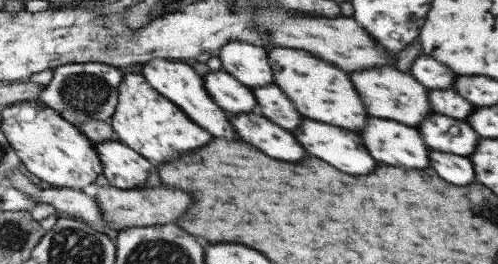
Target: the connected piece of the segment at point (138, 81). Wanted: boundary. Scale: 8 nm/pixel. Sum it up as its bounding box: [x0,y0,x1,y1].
[110,72,212,162]

